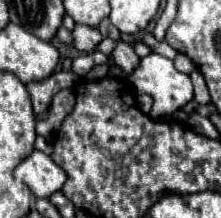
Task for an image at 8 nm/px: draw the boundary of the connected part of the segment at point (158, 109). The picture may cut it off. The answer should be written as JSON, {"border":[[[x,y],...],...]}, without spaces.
{"border":[[[147,55],[141,59],[135,73],[129,77],[137,93],[147,93],[153,97],[151,117],[161,119],[173,115],[177,109],[193,101],[191,77],[179,73],[173,61],[161,55]]]}

